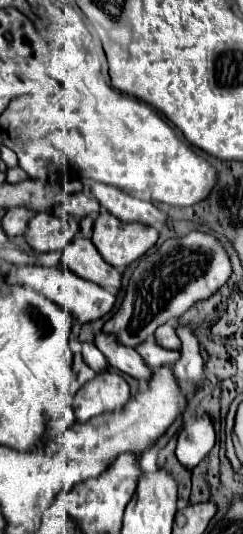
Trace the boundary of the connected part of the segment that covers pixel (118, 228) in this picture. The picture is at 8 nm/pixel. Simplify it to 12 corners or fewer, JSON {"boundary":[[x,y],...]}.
{"boundary":[[101,210],[93,244],[125,268],[157,242],[157,230]]}

